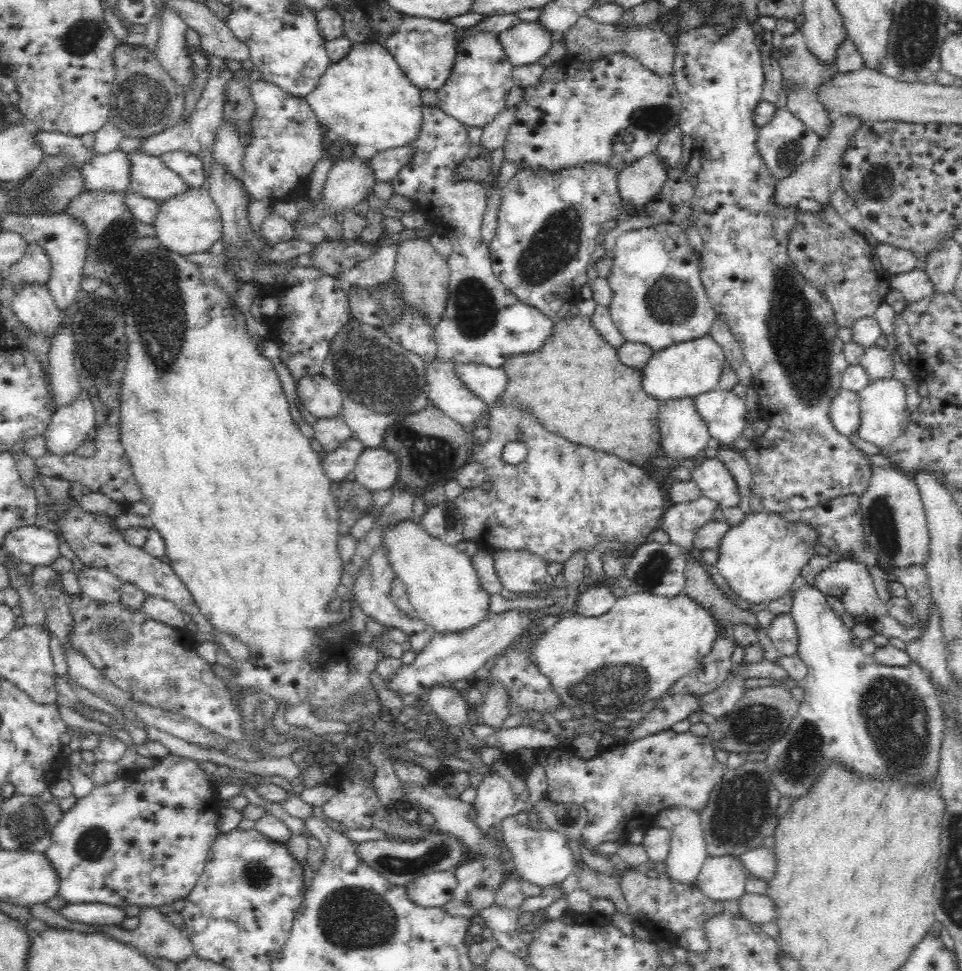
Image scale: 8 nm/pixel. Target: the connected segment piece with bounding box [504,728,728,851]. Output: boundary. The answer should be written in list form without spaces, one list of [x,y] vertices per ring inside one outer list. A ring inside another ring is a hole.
[[[670,728],[660,730],[660,732],[651,735],[643,736],[642,738],[637,738],[632,742],[624,743],[622,746],[618,746],[617,749],[602,752],[600,755],[589,759],[583,759],[582,757],[579,757],[578,755],[572,753],[571,746],[564,746],[563,744],[560,744],[557,748],[548,747],[548,750],[544,749],[544,752],[538,752],[538,754],[536,754],[536,757],[533,758],[533,764],[530,764],[529,766],[525,766],[525,763],[521,760],[519,756],[516,755],[515,751],[512,753],[504,753],[504,757],[508,758],[514,776],[523,780],[526,780],[528,778],[528,776],[533,772],[532,769],[535,766],[541,766],[545,770],[546,778],[548,779],[545,796],[550,802],[553,802],[554,804],[574,803],[585,807],[585,809],[587,810],[587,823],[584,827],[584,830],[581,832],[580,843],[582,843],[586,847],[586,850],[592,851],[594,850],[594,848],[598,848],[598,846],[600,846],[600,844],[604,842],[628,842],[628,834],[630,833],[630,831],[635,828],[642,828],[644,830],[648,829],[654,820],[654,816],[656,816],[657,812],[660,809],[681,806],[682,808],[687,808],[688,810],[693,810],[694,812],[700,814],[704,806],[706,806],[706,804],[708,803],[710,793],[714,790],[714,788],[716,788],[716,785],[718,785],[722,781],[724,774],[726,774],[728,770],[726,764],[720,764],[713,759],[714,749],[715,746],[710,742],[709,738],[706,738],[706,735],[698,736],[696,734],[692,734],[689,730],[686,732],[674,732]]]

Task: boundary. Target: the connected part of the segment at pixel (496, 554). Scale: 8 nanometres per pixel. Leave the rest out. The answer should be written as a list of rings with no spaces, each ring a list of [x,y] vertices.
[[[491,549],[496,575],[506,590],[525,593],[540,592],[549,576],[547,563],[527,550]]]

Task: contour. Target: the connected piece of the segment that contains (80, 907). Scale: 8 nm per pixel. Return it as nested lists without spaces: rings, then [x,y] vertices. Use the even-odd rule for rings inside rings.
[[[81,902],[66,903],[57,911],[66,920],[98,926],[120,925],[125,918],[122,907],[108,906],[96,902],[86,904]]]

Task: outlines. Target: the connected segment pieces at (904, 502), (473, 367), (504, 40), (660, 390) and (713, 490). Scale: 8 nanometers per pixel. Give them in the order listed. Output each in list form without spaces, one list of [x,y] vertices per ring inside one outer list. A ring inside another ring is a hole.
[[[893,464],[889,467],[872,465],[867,490],[859,498],[863,532],[878,554],[878,565],[887,571],[914,564],[925,566],[930,554],[930,535],[926,527],[924,506],[910,473]]]
[[[453,364],[454,372],[464,386],[486,401],[489,407],[497,406],[497,398],[507,383],[506,373],[501,369],[483,364]]]
[[[520,22],[509,30],[498,34],[498,41],[508,58],[515,66],[540,63],[553,43],[553,35],[544,31],[536,22]]]
[[[708,334],[702,338],[680,341],[678,344],[667,346],[652,353],[650,360],[643,366],[642,390],[658,401],[680,400],[695,397],[698,394],[710,392],[716,388],[725,358],[722,347]]]
[[[707,457],[690,472],[691,479],[702,495],[714,500],[720,507],[738,506],[738,488],[729,470],[718,457]]]

